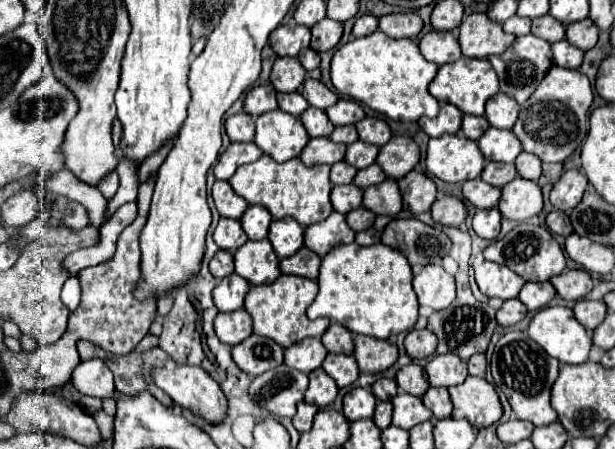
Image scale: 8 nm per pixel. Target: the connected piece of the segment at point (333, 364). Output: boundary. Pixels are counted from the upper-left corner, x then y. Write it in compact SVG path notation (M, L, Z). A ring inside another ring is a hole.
M329 353L321 365L329 377L335 379L337 387L349 387L359 377L357 361L351 355L333 355Z

